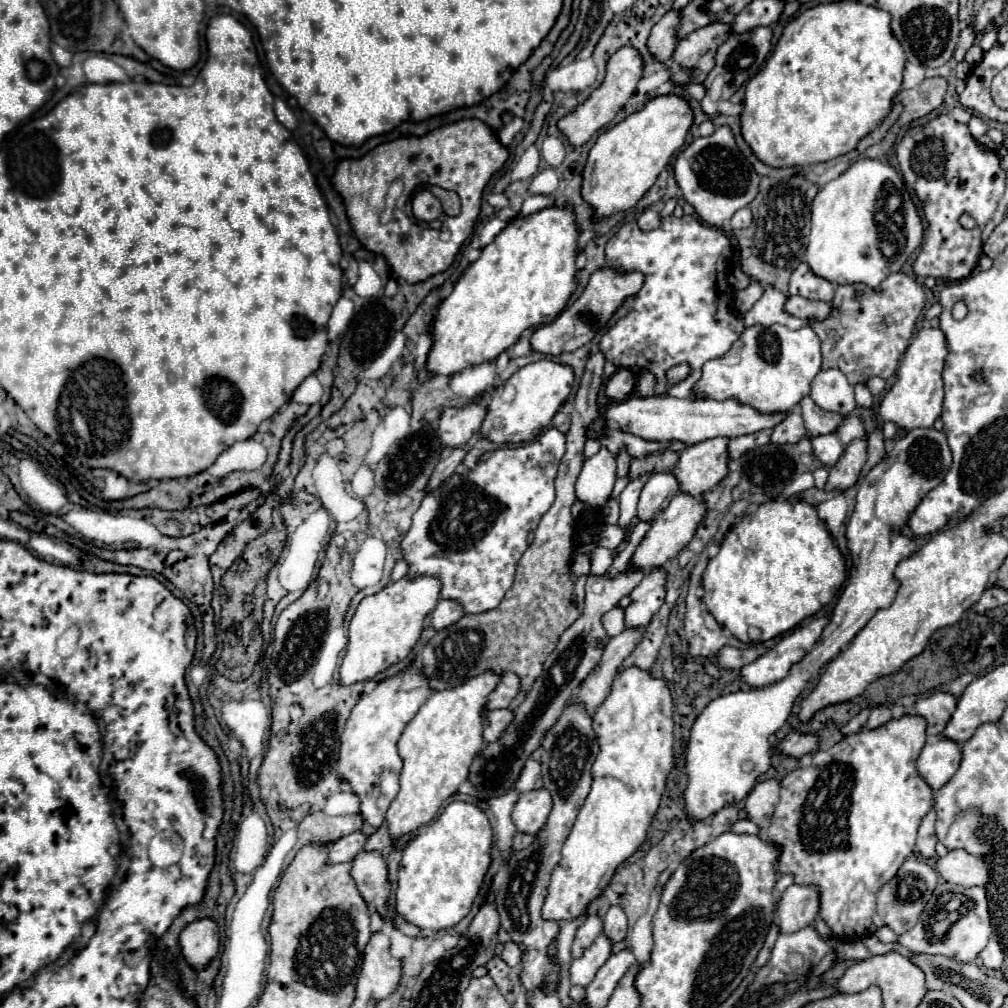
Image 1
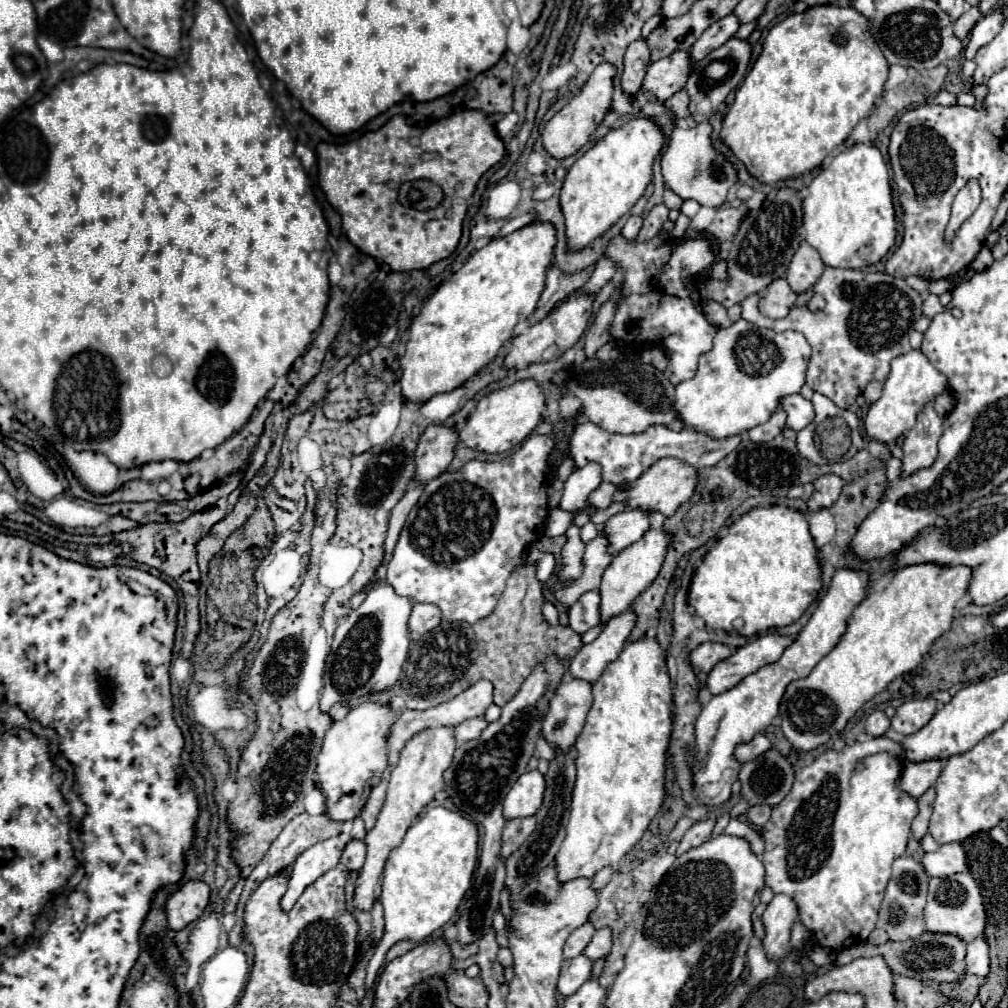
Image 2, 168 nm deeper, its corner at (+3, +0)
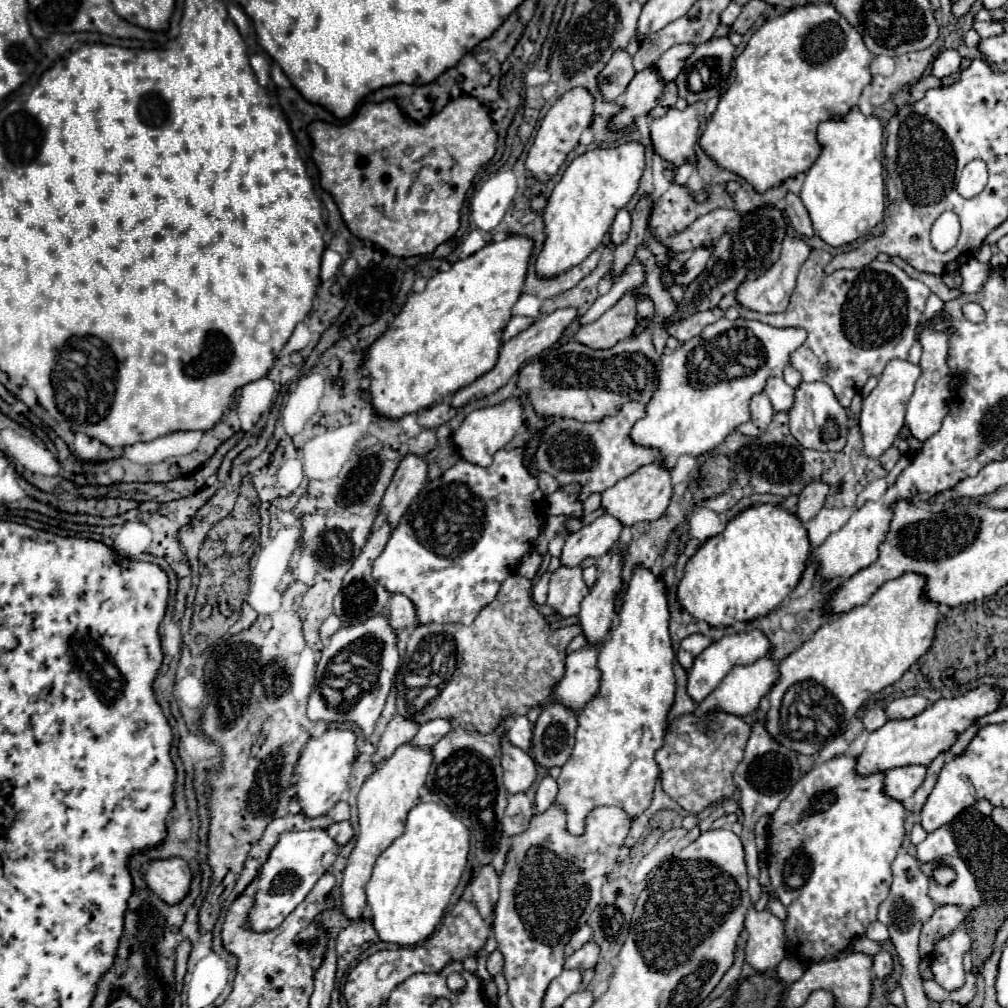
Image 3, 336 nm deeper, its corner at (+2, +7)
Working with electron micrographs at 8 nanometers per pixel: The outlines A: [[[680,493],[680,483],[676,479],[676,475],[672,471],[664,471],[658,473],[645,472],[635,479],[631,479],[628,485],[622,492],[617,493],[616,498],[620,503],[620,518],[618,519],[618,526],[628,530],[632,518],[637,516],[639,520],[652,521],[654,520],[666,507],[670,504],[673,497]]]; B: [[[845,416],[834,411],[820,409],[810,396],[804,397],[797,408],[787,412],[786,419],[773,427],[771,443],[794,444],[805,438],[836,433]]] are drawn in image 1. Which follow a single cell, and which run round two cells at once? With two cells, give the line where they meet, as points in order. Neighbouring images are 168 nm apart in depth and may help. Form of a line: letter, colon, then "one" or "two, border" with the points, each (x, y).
A: two, border (652, 473), (641, 488), (635, 511), (637, 515)
B: two, border (798, 407), (804, 422), (809, 437)

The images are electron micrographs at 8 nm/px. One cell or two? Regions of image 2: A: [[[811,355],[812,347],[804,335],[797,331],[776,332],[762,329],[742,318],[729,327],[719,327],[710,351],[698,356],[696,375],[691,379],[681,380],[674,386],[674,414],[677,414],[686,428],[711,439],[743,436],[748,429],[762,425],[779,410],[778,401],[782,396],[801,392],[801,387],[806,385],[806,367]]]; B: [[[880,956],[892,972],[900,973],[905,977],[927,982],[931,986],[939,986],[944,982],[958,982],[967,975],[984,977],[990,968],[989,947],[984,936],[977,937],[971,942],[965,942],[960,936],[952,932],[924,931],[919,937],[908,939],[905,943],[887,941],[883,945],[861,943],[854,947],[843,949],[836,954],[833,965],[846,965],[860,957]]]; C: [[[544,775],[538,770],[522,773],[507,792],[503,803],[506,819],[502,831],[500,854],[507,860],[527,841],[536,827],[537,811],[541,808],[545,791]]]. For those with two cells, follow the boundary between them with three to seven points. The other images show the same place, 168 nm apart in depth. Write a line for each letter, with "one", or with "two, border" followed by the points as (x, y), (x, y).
A: one
B: two, border (968, 942), (965, 945), (965, 953), (962, 960), (962, 973), (964, 975)
C: two, border (533, 815), (530, 814), (506, 820)

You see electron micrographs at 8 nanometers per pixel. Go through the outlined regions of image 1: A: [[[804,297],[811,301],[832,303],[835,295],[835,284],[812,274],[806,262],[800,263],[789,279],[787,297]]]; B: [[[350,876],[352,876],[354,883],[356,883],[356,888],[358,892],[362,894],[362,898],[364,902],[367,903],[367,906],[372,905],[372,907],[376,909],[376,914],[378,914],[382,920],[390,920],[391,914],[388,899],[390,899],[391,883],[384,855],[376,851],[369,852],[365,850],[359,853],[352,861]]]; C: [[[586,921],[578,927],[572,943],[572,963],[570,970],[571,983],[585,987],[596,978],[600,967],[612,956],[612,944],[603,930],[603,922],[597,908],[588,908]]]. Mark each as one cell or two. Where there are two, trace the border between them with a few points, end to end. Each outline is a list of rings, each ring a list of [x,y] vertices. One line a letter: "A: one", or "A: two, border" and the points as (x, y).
A: one
B: one
C: two, border (603, 932), (595, 937), (582, 955), (573, 960)

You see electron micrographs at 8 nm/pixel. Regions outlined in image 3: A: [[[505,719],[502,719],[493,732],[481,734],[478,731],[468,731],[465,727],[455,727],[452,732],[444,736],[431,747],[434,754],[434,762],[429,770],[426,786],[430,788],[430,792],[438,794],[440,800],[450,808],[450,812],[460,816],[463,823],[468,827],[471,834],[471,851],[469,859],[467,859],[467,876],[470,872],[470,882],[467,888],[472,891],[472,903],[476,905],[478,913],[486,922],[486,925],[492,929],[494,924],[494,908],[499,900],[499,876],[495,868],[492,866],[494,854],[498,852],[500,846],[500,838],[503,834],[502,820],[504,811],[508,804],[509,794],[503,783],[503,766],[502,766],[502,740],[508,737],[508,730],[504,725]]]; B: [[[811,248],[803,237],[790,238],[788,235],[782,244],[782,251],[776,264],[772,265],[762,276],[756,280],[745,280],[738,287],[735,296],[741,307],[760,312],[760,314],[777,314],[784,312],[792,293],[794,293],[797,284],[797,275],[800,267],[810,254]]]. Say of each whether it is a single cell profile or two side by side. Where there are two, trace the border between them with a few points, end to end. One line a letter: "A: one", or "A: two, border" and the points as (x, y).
A: two, border (491, 865), (483, 864), (471, 878)
B: one

